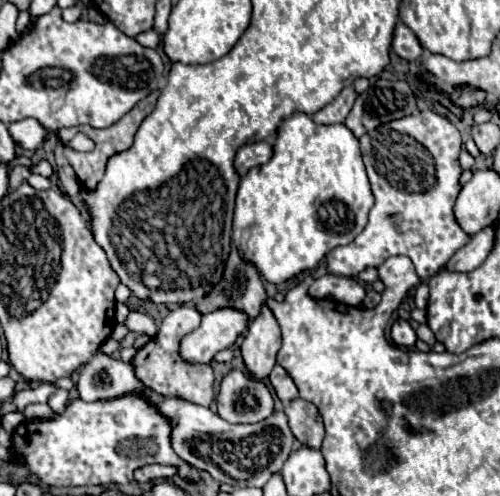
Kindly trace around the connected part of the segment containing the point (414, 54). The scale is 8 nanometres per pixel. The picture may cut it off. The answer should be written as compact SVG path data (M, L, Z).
M397 21L395 31L393 31L393 41L391 41L391 51L397 53L401 59L415 61L423 53L423 47L419 45L419 41L411 29L405 23Z

